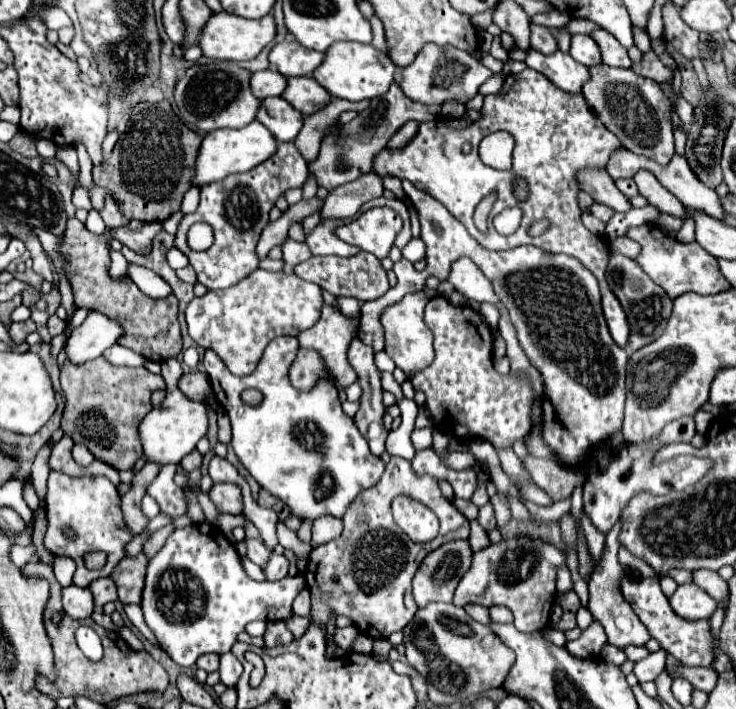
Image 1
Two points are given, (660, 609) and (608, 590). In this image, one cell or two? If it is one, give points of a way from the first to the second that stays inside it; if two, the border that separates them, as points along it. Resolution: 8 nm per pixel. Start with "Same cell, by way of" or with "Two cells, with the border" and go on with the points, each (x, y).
Two cells, with the border (622, 573), (621, 581), (619, 581), (619, 591), (622, 593), (624, 600), (630, 604), (636, 616), (644, 623), (651, 639)

